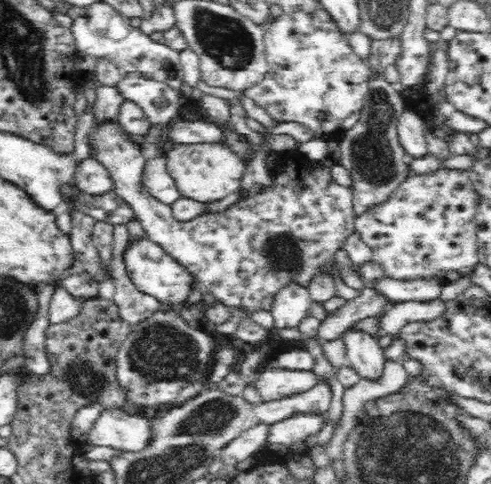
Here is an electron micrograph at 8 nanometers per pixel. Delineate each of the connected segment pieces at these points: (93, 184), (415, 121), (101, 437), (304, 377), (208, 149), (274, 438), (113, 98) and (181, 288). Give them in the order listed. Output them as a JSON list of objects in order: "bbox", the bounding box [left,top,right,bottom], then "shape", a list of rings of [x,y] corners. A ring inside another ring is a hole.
[{"bbox":[74,157,113,196],"shape":[[[88,157],[77,163],[74,181],[82,193],[100,196],[113,189],[108,169],[96,158]]]},{"bbox":[396,110,428,157],"shape":[[[412,110],[402,111],[396,126],[398,143],[407,157],[421,157],[428,153],[426,144],[426,122]]]},{"bbox":[86,407,148,450],"shape":[[[116,407],[103,409],[92,428],[86,432],[86,443],[118,450],[144,448],[146,438],[148,413],[128,413]]]},{"bbox":[255,369,323,401],"shape":[[[271,369],[258,374],[255,388],[266,397],[266,401],[274,401],[294,394],[302,394],[312,390],[323,380],[310,370]]]},{"bbox":[165,141,245,203],"shape":[[[224,141],[194,142],[194,144],[172,144],[165,152],[167,167],[179,188],[182,197],[201,203],[220,200],[238,191],[245,170],[245,161],[228,147]]]},{"bbox":[266,413,322,452],"shape":[[[294,413],[290,418],[272,422],[268,427],[268,436],[266,436],[266,449],[275,452],[287,452],[293,449],[292,444],[298,438],[308,437],[317,433],[322,426],[321,413]]]},{"bbox":[91,85,125,130],"shape":[[[101,85],[96,88],[96,101],[91,114],[94,115],[95,126],[104,123],[114,123],[116,130],[122,127],[116,122],[120,105],[125,101],[119,87],[114,85]]]},{"bbox":[121,236,191,305],"shape":[[[129,236],[127,246],[121,253],[128,279],[140,293],[156,296],[160,301],[179,305],[191,294],[191,275],[162,247],[148,238],[134,238]]]}]

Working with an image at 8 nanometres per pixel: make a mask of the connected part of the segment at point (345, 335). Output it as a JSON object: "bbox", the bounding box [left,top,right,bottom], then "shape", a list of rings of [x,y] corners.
{"bbox":[340,327,385,379],"shape":[[[353,327],[344,330],[340,338],[344,341],[346,364],[355,368],[361,378],[376,379],[381,376],[385,357],[378,339]]]}

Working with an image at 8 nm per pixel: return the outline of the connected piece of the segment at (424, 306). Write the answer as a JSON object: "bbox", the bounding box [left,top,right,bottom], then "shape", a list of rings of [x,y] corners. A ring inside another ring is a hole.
{"bbox":[380,300,445,338],"shape":[[[416,300],[404,303],[393,303],[391,308],[380,317],[381,334],[390,334],[393,338],[399,336],[400,331],[413,321],[431,320],[438,317],[445,308],[445,304],[438,300],[419,302]]]}

